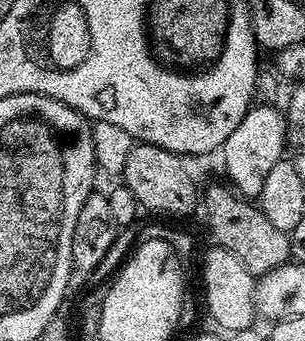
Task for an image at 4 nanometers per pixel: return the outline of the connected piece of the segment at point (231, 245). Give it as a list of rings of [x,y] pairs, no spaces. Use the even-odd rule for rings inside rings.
[[[210,186],[202,205],[206,207],[212,241],[237,256],[254,276],[264,276],[289,262],[288,234],[274,227],[257,206],[240,198],[229,186]]]

